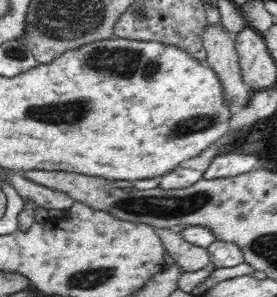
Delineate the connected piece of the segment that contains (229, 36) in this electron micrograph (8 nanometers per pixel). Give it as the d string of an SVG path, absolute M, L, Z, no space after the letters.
M207 25L202 35L206 61L205 65L212 69L220 79L224 103L229 106L245 107L248 105L249 87L243 80L236 52L237 34L226 29Z

